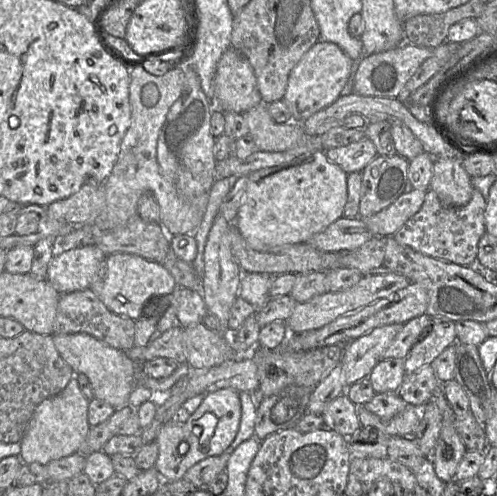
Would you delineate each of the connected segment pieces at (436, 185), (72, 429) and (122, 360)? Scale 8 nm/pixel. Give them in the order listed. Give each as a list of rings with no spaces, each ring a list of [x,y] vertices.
[[[434,157],[433,176],[430,181],[430,190],[433,190],[440,201],[451,207],[465,206],[471,199],[473,187],[471,177],[461,164],[461,159],[455,157]]]
[[[76,377],[59,394],[43,400],[34,410],[20,441],[22,462],[47,465],[77,453],[90,429],[88,405],[89,401],[81,392]]]
[[[86,333],[53,334],[54,345],[63,360],[75,374],[85,374],[93,388],[94,398],[119,409],[128,404],[130,394],[137,384],[137,365],[126,352],[115,349]]]

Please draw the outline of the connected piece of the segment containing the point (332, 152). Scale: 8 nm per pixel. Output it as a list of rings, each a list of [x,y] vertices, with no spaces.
[[[364,137],[360,141],[325,151],[327,158],[344,172],[360,172],[378,155],[373,142]]]

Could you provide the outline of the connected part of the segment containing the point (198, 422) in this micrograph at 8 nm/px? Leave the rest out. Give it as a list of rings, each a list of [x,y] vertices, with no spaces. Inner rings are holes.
[[[223,388],[206,393],[200,406],[186,422],[166,422],[155,439],[158,445],[155,469],[162,480],[180,480],[187,470],[198,462],[225,453],[238,433],[241,413],[239,392],[232,388]]]

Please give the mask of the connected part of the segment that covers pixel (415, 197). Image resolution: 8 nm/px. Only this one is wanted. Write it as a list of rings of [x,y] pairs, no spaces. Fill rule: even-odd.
[[[416,189],[403,193],[387,208],[362,220],[372,236],[393,236],[420,210],[425,195],[425,191]]]

